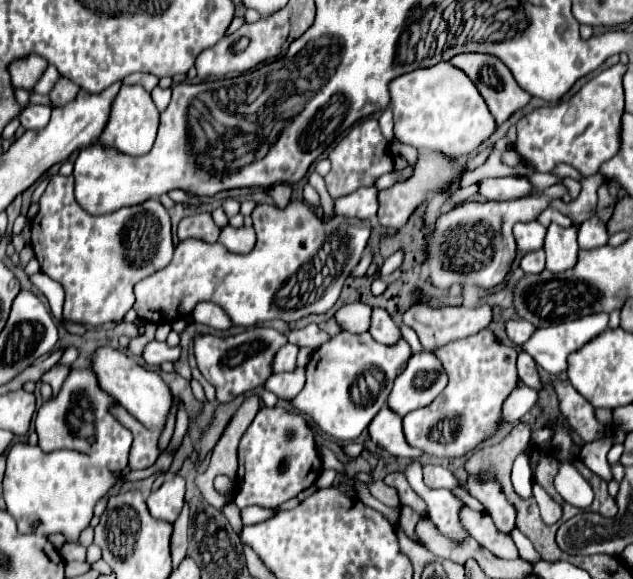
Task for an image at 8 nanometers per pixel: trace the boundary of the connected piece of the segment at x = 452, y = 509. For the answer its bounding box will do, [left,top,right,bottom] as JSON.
[405,463,467,539]

